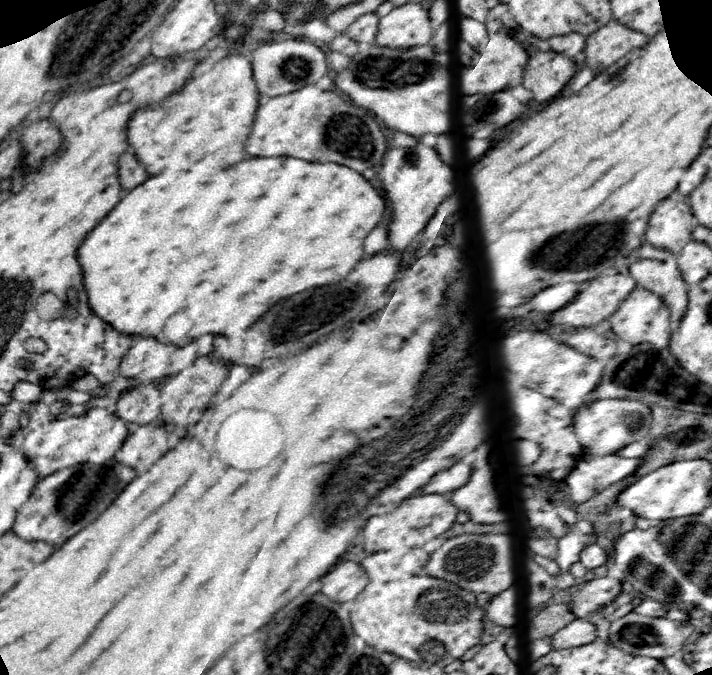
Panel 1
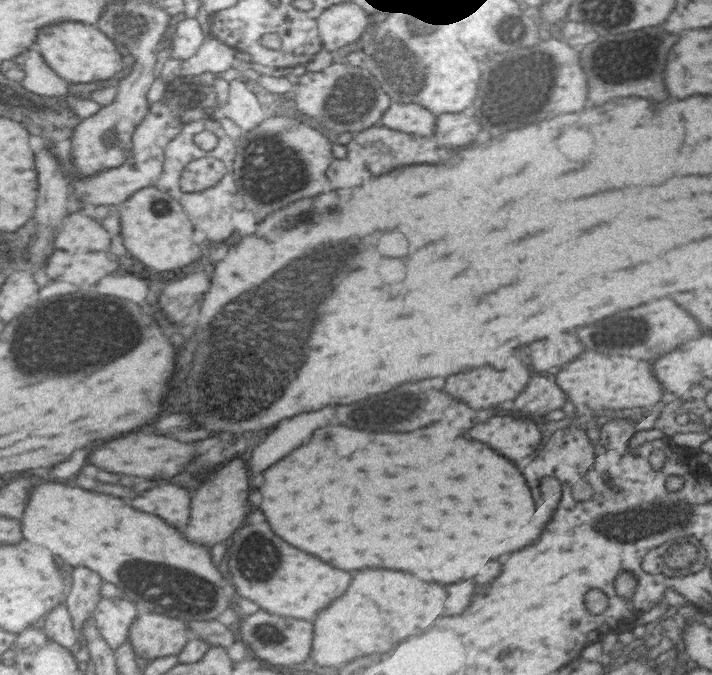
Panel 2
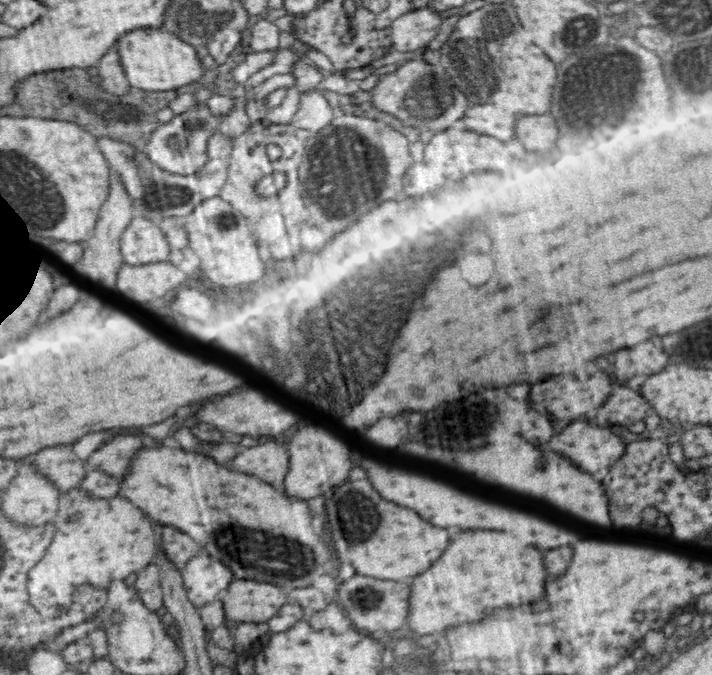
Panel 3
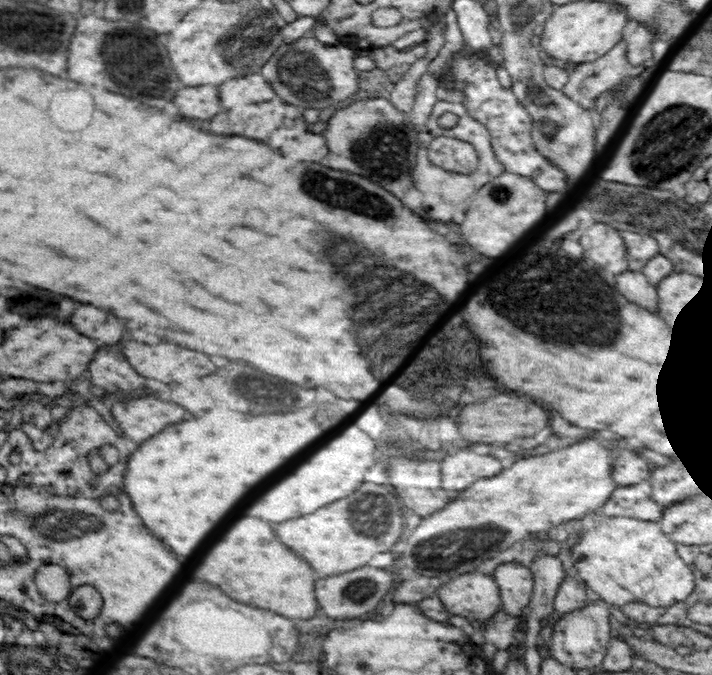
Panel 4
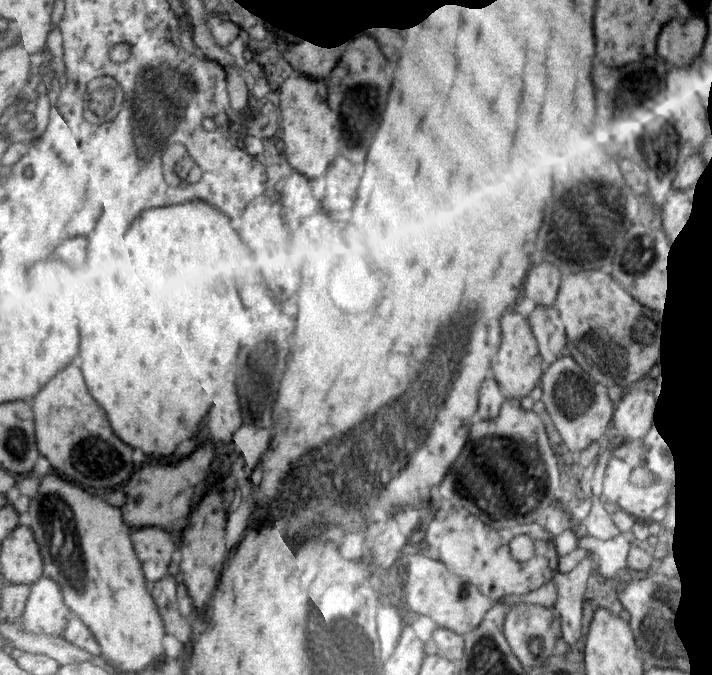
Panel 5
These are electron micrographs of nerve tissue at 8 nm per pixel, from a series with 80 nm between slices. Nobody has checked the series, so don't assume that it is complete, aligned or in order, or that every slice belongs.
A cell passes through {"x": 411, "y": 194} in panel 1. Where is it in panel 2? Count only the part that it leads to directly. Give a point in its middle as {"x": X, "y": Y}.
{"x": 221, "y": 505}

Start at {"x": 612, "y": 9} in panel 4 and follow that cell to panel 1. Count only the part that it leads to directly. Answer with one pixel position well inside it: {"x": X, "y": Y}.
{"x": 684, "y": 488}

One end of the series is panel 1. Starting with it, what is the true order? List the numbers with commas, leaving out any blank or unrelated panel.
1, 5, 3, 2, 4

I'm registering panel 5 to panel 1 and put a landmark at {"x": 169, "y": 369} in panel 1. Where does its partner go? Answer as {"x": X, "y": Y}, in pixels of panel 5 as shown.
{"x": 282, "y": 235}

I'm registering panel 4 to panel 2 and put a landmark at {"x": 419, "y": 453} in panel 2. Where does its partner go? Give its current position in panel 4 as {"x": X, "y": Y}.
{"x": 235, "y": 435}

